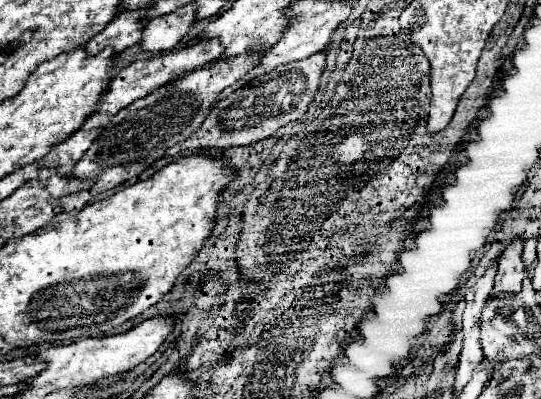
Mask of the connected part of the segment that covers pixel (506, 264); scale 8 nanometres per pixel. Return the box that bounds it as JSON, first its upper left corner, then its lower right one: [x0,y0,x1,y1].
[491,239,525,297]

